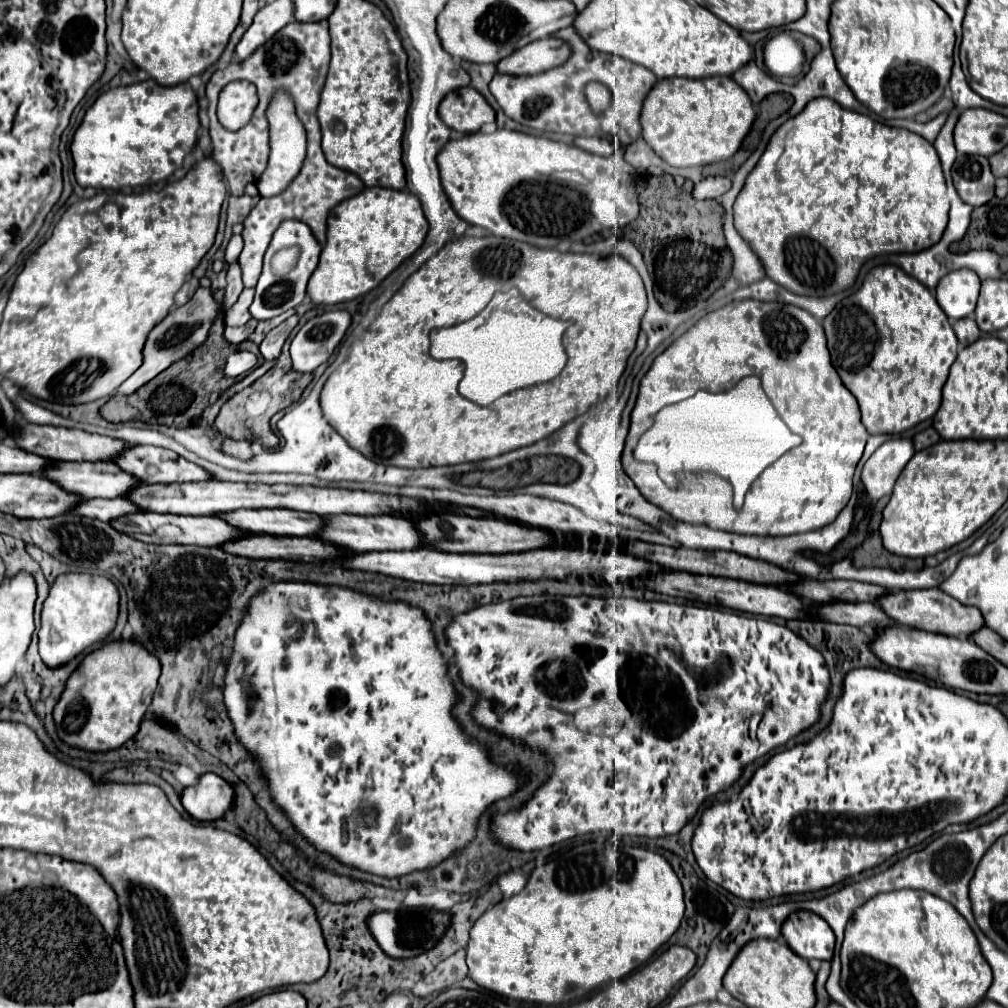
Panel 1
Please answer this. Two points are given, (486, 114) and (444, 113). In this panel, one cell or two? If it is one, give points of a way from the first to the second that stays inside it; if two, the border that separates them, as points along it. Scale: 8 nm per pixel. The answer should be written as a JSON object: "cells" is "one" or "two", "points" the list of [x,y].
{"cells":"one","points":[[460,127]]}

